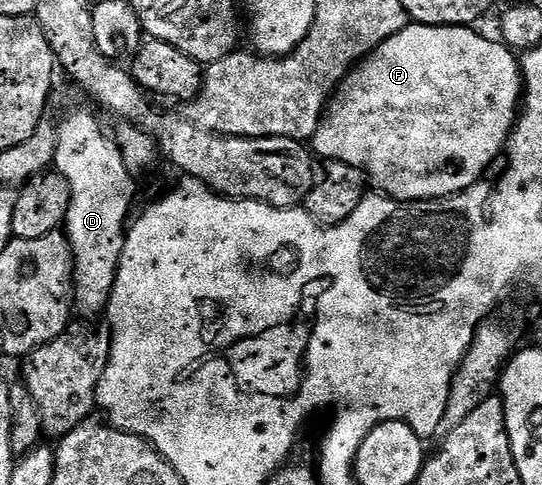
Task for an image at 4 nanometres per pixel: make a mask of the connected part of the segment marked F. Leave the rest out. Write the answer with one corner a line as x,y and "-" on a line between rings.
410,23
406,28
392,35
386,42
380,43
368,57
357,67
351,69
339,83
334,95
330,98
328,108
322,114
318,130
312,138
312,149
319,158
326,161
343,161
346,165
356,167
366,174
371,182
379,185
381,192
396,201
432,201
439,197
452,197
463,193
477,181
483,180
486,168
494,160
503,156
504,150
510,144
510,133
518,120
524,82
522,70
517,56
501,40
489,41
477,33
477,28
464,25
419,25

